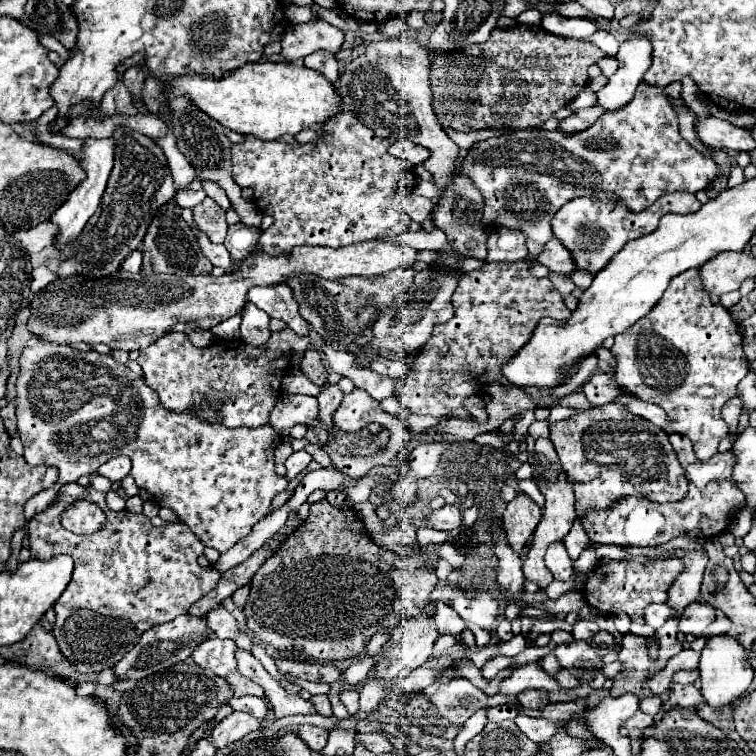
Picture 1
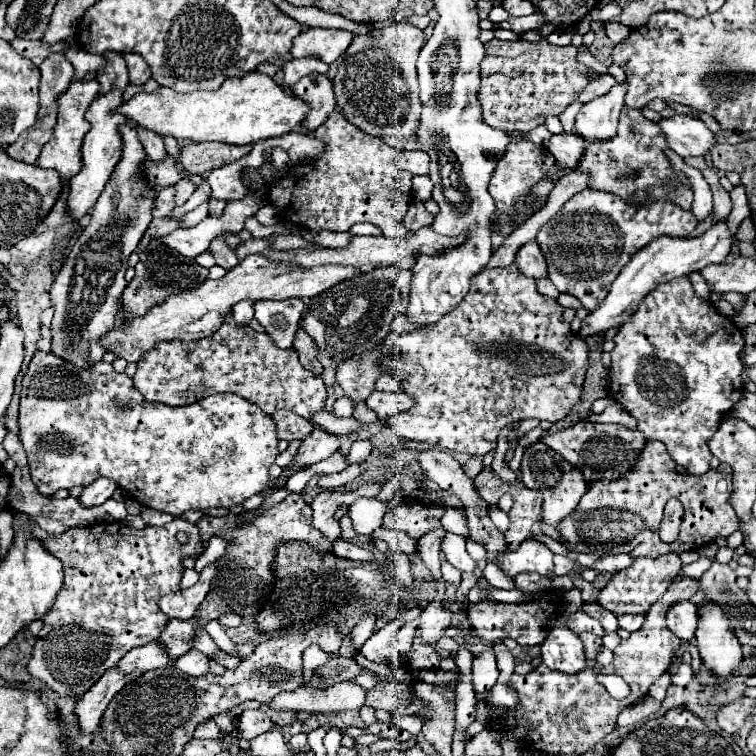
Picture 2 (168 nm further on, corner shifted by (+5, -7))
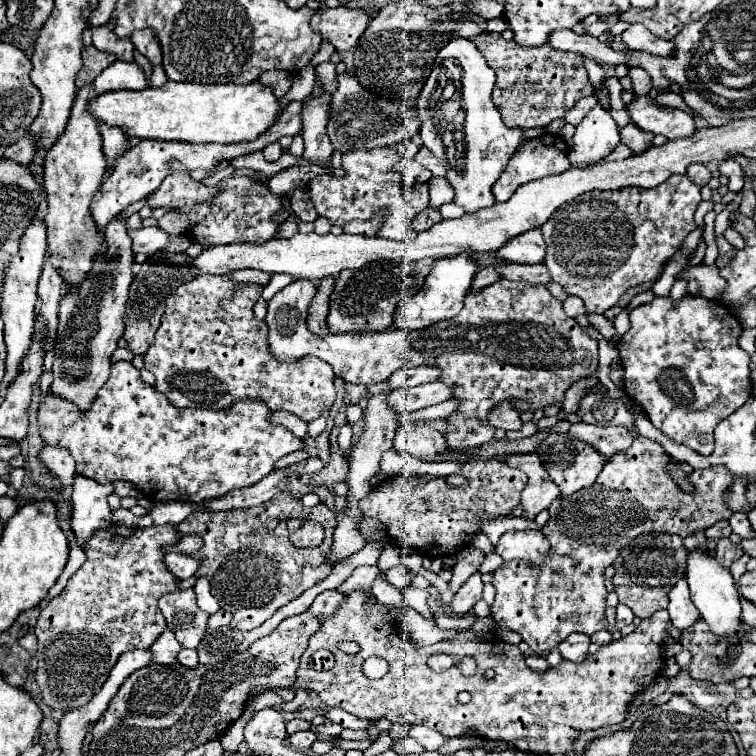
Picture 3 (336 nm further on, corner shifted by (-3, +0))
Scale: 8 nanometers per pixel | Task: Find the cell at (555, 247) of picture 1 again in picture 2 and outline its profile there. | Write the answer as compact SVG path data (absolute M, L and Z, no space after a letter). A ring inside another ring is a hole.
M530 240L526 242L520 250L518 250L518 256L516 256L516 264L520 268L520 272L528 278L546 278L548 276L548 268L546 268L546 260L544 260L544 254L538 246L536 240Z

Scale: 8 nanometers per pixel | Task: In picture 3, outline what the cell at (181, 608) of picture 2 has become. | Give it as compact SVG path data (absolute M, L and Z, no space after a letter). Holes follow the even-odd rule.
M194 589L172 591L158 601L158 607L178 643L186 649L196 649L208 623L208 613L196 605Z

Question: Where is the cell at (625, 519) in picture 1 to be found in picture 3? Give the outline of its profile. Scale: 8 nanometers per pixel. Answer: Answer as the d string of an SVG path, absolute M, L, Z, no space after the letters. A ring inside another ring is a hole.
M636 437L628 449L618 451L606 461L602 473L598 475L598 479L590 489L582 489L568 497L564 495L556 497L548 507L550 519L542 527L544 537L550 541L550 555L546 555L546 559L540 565L532 565L526 561L518 561L518 565L514 565L514 561L506 561L492 573L492 585L496 589L492 617L496 625L520 633L522 641L526 641L536 655L548 655L570 633L592 635L596 631L608 629L608 621L604 615L606 595L608 595L604 587L604 569L612 565L622 545L650 531L688 537L690 533L704 531L712 527L716 521L728 519L732 515L722 501L726 493L726 485L730 485L728 469L722 469L720 465L720 467L692 471L690 479L694 481L698 495L690 495L678 491L674 481L666 477L666 461L670 461L670 455L658 443L646 437Z

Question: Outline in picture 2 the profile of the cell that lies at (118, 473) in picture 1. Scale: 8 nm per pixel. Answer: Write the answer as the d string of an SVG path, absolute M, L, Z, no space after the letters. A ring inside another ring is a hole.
M102 476L102 478L94 480L90 486L86 486L78 500L80 500L84 506L104 504L104 502L114 494L114 490L116 490L116 488L118 488L118 484L116 484L112 478Z

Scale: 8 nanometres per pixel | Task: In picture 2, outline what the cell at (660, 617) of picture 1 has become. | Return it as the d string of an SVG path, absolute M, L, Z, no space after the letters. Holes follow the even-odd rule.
M644 614L620 616L618 622L620 622L620 628L624 628L624 630L628 630L628 632L634 632L634 630L640 630L640 628L642 628L642 624L644 624Z

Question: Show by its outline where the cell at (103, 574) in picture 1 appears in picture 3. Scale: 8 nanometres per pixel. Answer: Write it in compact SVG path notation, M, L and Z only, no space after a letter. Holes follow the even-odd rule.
M112 525L90 537L86 545L86 563L72 575L64 591L52 599L40 613L34 627L38 637L38 669L36 683L42 693L42 701L52 711L70 711L86 705L98 689L102 689L110 669L116 665L118 657L132 649L150 649L158 635L166 629L166 619L158 609L158 599L176 589L176 577L164 565L164 545L176 543L176 527L124 527Z

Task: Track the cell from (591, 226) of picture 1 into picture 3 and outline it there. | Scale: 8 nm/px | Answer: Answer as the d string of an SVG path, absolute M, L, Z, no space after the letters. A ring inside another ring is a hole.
M686 175L668 177L654 189L628 187L580 195L578 199L558 207L542 225L542 235L546 241L544 263L552 279L562 285L568 295L580 297L590 313L604 313L606 309L614 307L630 287L660 279L666 261L676 253L676 249L680 249L684 237L696 229L694 211L700 201L700 187L694 185Z

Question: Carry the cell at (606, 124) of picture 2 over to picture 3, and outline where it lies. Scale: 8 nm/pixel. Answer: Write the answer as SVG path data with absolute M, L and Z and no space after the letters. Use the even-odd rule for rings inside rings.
M596 105L584 119L582 123L576 127L574 137L568 141L568 159L572 163L572 167L590 167L598 161L602 161L604 157L608 157L614 147L620 143L620 133L618 133L618 125L612 119L610 113L606 113L606 109L602 109L600 105Z

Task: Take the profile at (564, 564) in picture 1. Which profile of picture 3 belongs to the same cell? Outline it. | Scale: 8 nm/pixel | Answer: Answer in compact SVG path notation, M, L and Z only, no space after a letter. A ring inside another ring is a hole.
M506 531L496 543L496 553L504 561L522 559L522 561L538 563L548 551L550 551L550 543L546 543L542 531Z

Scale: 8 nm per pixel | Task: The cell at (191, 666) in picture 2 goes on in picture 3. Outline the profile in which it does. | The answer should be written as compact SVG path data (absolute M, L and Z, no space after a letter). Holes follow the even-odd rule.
M180 649L178 653L178 663L188 667L188 669L194 669L198 665L198 655L194 649Z

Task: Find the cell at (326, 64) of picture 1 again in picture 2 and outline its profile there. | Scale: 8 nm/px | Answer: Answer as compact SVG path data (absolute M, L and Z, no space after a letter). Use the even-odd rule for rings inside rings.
M314 72L314 74L300 78L292 86L292 92L312 106L312 110L306 116L306 122L302 122L302 128L306 128L304 132L312 132L314 128L318 128L318 124L322 124L326 116L336 108L332 82L324 74Z

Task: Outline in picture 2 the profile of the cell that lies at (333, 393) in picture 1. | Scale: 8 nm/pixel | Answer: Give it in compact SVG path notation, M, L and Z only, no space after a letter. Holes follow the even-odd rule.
M314 426L314 430L302 440L302 446L292 462L300 464L300 466L310 466L314 462L326 460L338 448L340 448L340 444L338 444L338 438L334 434L326 432L320 426Z

